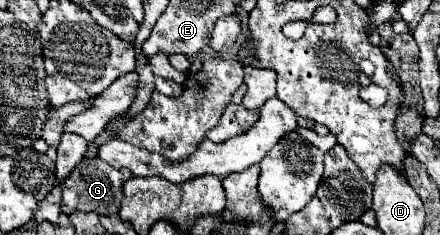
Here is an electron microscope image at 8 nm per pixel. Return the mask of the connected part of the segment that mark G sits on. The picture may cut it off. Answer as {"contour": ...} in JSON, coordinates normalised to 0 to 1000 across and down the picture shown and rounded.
{"contour":[[[186,677],[164,745],[141,770],[141,906],[214,898],[223,915],[264,915],[277,864],[277,787],[300,753],[291,719],[259,719],[245,694],[218,677]]]}

